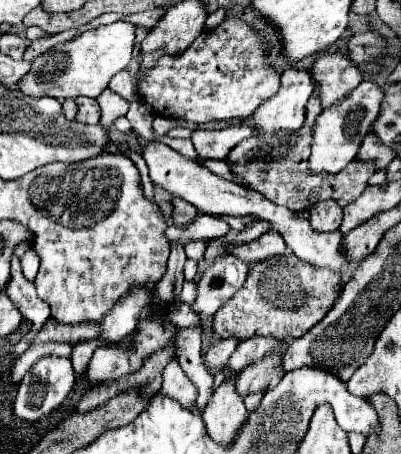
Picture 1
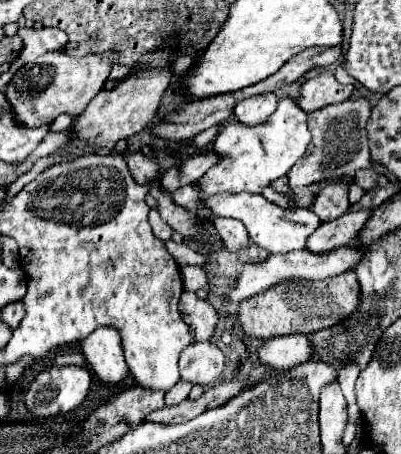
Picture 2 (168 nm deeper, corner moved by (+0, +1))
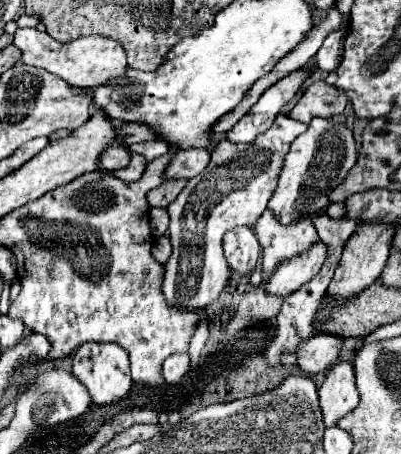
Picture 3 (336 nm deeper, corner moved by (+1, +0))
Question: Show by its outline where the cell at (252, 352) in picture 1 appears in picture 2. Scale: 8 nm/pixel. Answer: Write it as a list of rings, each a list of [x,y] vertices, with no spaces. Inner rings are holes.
[[[306,334],[276,336],[264,342],[264,346],[258,352],[258,358],[276,370],[288,370],[294,368],[296,364],[314,360],[312,342],[308,340]]]

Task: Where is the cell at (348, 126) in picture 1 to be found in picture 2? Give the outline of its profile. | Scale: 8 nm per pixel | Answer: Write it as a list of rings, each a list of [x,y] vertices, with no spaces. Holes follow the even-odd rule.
[[[346,100],[340,104],[324,106],[316,112],[308,114],[308,128],[312,132],[310,152],[302,156],[288,172],[290,190],[320,184],[332,184],[342,176],[354,176],[360,168],[370,168],[370,152],[368,152],[368,134],[366,122],[370,118],[370,104],[362,100]]]

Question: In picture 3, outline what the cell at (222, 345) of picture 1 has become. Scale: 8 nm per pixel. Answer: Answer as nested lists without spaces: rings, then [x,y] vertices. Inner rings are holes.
[[[175,353],[163,363],[163,377],[167,383],[179,383],[189,371],[189,353]]]

